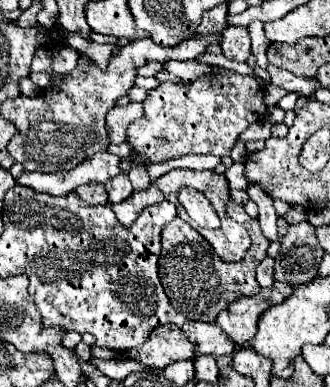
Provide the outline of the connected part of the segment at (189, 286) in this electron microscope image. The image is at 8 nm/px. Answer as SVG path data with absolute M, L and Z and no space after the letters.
M234 200L228 202L226 212L232 214L238 222L248 226L248 232L252 236L252 248L248 250L246 258L234 264L222 262L214 250L200 248L200 234L184 220L174 218L168 222L162 230L162 252L158 260L158 276L164 286L166 296L170 298L172 306L186 314L188 320L200 320L200 322L214 322L216 316L234 300L242 296L254 296L260 294L260 284L256 284L256 264L260 264L266 258L268 240L260 232L260 224L256 218L246 216L244 208L236 204Z

